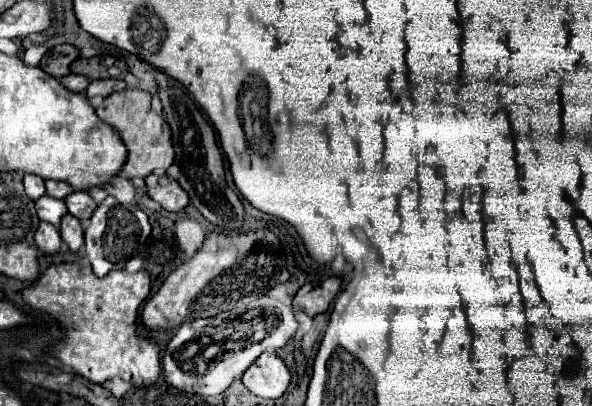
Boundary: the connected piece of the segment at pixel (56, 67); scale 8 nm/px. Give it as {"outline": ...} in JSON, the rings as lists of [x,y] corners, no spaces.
{"outline":[[[57,45],[53,47],[49,53],[45,53],[45,57],[41,59],[41,69],[47,71],[51,77],[65,77],[69,75],[69,67],[71,63],[79,57],[79,49],[73,45]]]}

